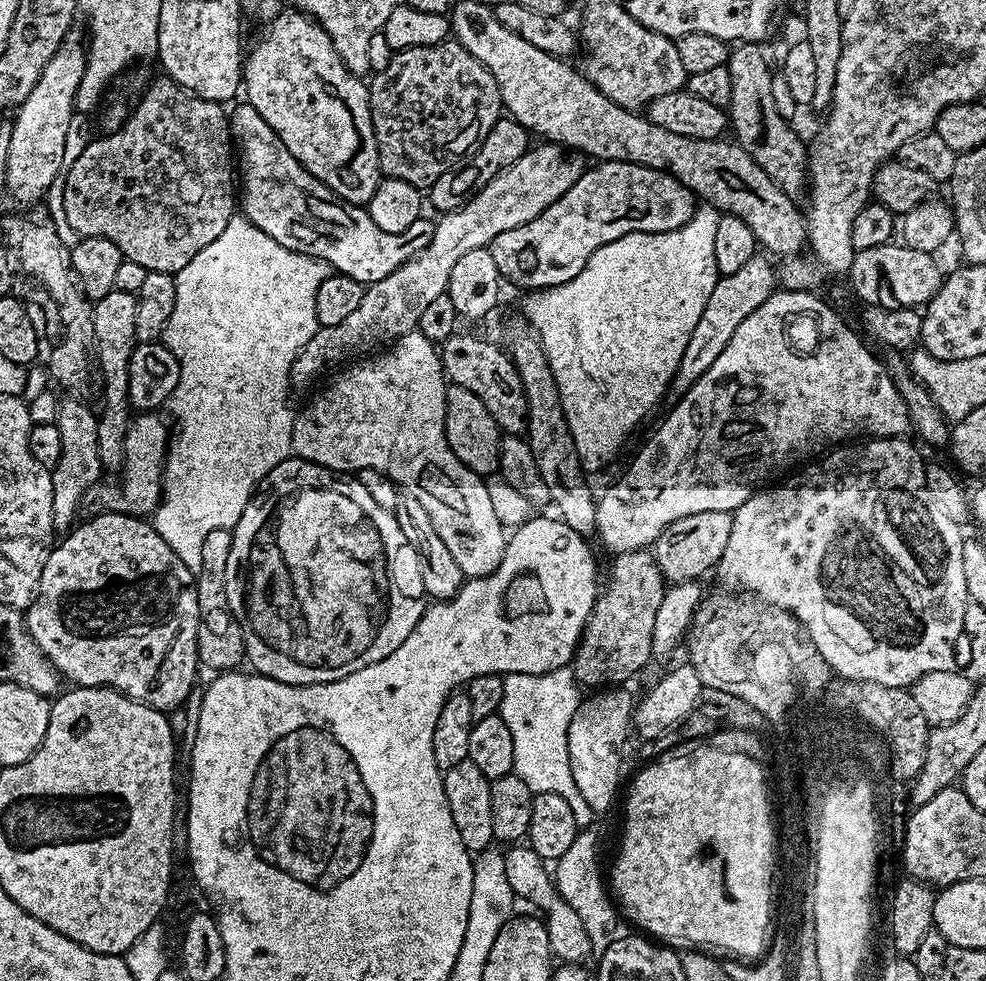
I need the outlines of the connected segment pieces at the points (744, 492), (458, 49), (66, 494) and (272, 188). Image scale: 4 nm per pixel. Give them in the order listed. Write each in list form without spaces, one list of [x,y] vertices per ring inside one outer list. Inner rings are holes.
[[[781,291],[774,294],[765,302],[734,334],[734,338],[726,346],[726,350],[717,358],[715,364],[709,367],[703,379],[694,386],[697,392],[696,405],[692,409],[688,408],[686,415],[674,431],[665,439],[662,455],[658,462],[653,462],[641,467],[640,473],[633,480],[624,480],[621,484],[616,484],[612,492],[608,492],[598,504],[598,532],[604,535],[604,540],[613,548],[613,553],[638,552],[647,549],[648,544],[652,544],[664,532],[664,520],[668,524],[683,522],[687,516],[702,514],[703,512],[730,512],[735,513],[736,508],[743,506],[747,500],[751,501],[758,490],[763,489],[775,478],[779,472],[784,472],[787,468],[792,468],[795,464],[800,464],[803,460],[811,461],[837,446],[843,445],[852,435],[864,438],[900,438],[904,432],[914,424],[914,416],[910,411],[910,405],[905,400],[903,393],[896,387],[895,379],[891,372],[883,363],[880,364],[872,357],[872,352],[844,325],[844,320],[827,304],[824,300],[819,300],[816,294],[808,292]]]
[[[458,42],[399,49],[390,66],[371,77],[368,101],[381,173],[393,180],[410,182],[410,186],[421,190],[431,189],[432,185],[457,171],[502,118],[500,91],[490,70]]]
[[[60,400],[56,415],[58,434],[62,434],[62,454],[51,468],[52,474],[52,526],[57,533],[64,534],[77,523],[76,511],[84,500],[84,495],[97,487],[96,479],[102,476],[100,447],[98,446],[97,413],[92,413],[80,400]]]
[[[240,103],[235,105],[236,109],[231,109],[230,123],[232,138],[238,149],[238,172],[242,177],[242,212],[254,226],[258,226],[258,230],[295,252],[311,253],[316,259],[335,269],[339,275],[348,276],[365,286],[377,284],[382,278],[394,274],[403,264],[419,256],[427,248],[434,233],[433,221],[421,218],[405,232],[382,230],[376,225],[374,218],[370,218],[367,207],[346,206],[321,180],[310,175],[297,162],[294,154],[286,150],[278,134],[268,128],[262,114],[258,114],[252,104]]]

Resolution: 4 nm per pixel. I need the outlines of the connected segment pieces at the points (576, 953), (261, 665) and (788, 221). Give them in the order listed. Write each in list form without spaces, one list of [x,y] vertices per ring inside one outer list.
[[[512,846],[505,852],[508,853],[506,853],[505,856],[502,856],[503,879],[505,876],[505,878],[508,879],[509,886],[512,887],[522,899],[529,900],[529,902],[537,908],[533,908],[537,913],[542,914],[543,919],[548,926],[553,957],[555,957],[557,961],[566,964],[580,964],[581,962],[584,962],[584,959],[586,959],[588,955],[593,955],[594,949],[587,933],[587,927],[583,924],[579,914],[567,904],[563,897],[560,896],[555,879],[550,875],[550,872],[547,872],[547,870],[544,869],[547,868],[546,861],[544,861],[531,846]]]
[[[302,488],[283,497],[279,503],[273,510],[272,517],[269,515],[261,528],[257,528],[252,540],[248,540],[248,524],[236,524],[231,529],[230,558],[226,561],[226,598],[230,598],[230,610],[242,626],[247,663],[252,663],[259,675],[269,676],[283,684],[329,684],[364,668],[364,660],[358,658],[372,648],[386,623],[390,581],[384,543],[374,522],[370,522],[370,518],[362,514],[362,506],[358,506],[358,502],[354,502],[346,494],[338,494],[338,490],[333,488]]]
[[[617,104],[612,107],[612,138],[596,138],[597,161],[621,160],[627,164],[641,164],[647,168],[653,168],[659,172],[668,172],[676,180],[680,180],[692,191],[701,201],[707,202],[711,207],[721,213],[737,216],[749,224],[758,234],[764,232],[768,236],[776,236],[776,248],[784,254],[796,254],[800,247],[805,247],[809,239],[808,225],[803,211],[795,208],[795,203],[790,202],[790,198],[780,187],[773,182],[750,158],[746,149],[740,147],[739,143],[731,142],[727,144],[727,139],[719,140],[699,140],[698,138],[686,138],[686,134],[674,134],[662,126],[658,126],[649,120],[647,115],[637,114],[631,108],[623,108]]]

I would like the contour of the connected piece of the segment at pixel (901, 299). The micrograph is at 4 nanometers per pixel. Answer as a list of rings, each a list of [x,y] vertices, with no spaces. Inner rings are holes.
[[[889,242],[882,246],[874,246],[870,250],[856,252],[852,258],[852,268],[846,274],[847,279],[852,279],[852,286],[857,294],[866,302],[876,302],[880,296],[880,288],[888,284],[892,296],[901,308],[919,309],[933,300],[942,285],[942,274],[936,265],[937,257],[931,252],[914,250],[900,242]]]

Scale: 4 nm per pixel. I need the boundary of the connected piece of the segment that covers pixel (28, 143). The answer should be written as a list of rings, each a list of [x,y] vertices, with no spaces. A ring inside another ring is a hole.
[[[71,42],[65,43],[42,70],[34,90],[30,90],[23,104],[19,105],[17,112],[20,113],[12,124],[12,137],[8,140],[8,188],[24,204],[36,202],[31,200],[38,199],[55,182],[56,175],[57,180],[61,175],[68,127],[72,124],[76,91],[85,63],[85,49]]]

